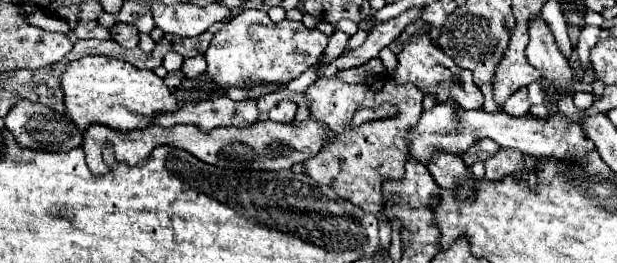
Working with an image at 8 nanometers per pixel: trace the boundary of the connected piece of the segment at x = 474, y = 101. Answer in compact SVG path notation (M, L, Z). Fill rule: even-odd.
M420 35L420 37L412 39L410 43L406 43L406 47L396 57L398 57L398 67L392 73L392 79L396 79L398 83L416 85L422 93L432 95L436 99L436 103L446 101L450 97L464 111L482 109L484 95L482 95L480 87L476 87L472 71L458 67L456 61L450 59L440 47L432 47L432 43L428 43L426 35Z

